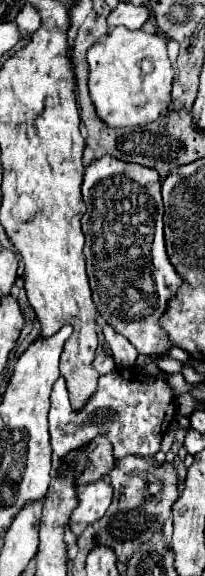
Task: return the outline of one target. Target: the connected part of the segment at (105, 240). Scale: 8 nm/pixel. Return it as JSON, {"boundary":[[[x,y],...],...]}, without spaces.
{"boundary":[[[103,156],[99,160],[93,160],[85,168],[83,202],[87,206],[87,212],[83,216],[87,276],[97,312],[107,320],[109,326],[113,326],[115,332],[123,334],[137,348],[139,354],[165,356],[173,348],[173,344],[167,338],[167,332],[161,328],[159,320],[167,312],[169,300],[175,298],[179,284],[183,284],[183,278],[175,272],[165,248],[159,172],[143,168],[139,164],[127,164],[111,156]]]}

